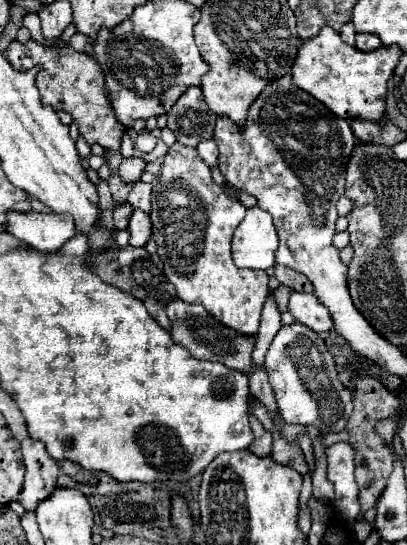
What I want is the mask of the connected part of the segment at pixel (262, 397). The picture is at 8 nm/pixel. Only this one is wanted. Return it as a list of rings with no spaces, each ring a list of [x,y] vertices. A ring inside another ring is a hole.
[[[172,298],[172,300],[166,304],[166,316],[168,316],[170,324],[172,324],[170,334],[172,334],[174,342],[180,344],[180,346],[184,346],[194,358],[198,358],[198,360],[208,360],[208,362],[216,362],[216,360],[218,360],[218,362],[226,364],[228,368],[240,370],[242,374],[248,376],[248,380],[250,380],[250,394],[252,394],[254,398],[258,398],[258,400],[270,410],[274,422],[276,422],[278,428],[280,428],[280,432],[282,432],[290,442],[296,442],[296,440],[294,440],[296,434],[306,432],[304,426],[288,426],[284,420],[280,420],[280,418],[276,416],[276,410],[278,410],[278,408],[276,408],[274,392],[272,392],[272,388],[270,388],[270,384],[268,384],[268,374],[266,374],[266,370],[264,370],[262,366],[254,366],[254,362],[252,362],[252,350],[254,350],[254,342],[256,342],[254,336],[244,336],[244,334],[240,334],[240,332],[236,332],[236,330],[220,324],[212,314],[206,312],[204,306],[200,306],[200,304],[188,304],[188,302],[182,302],[180,298]]]

